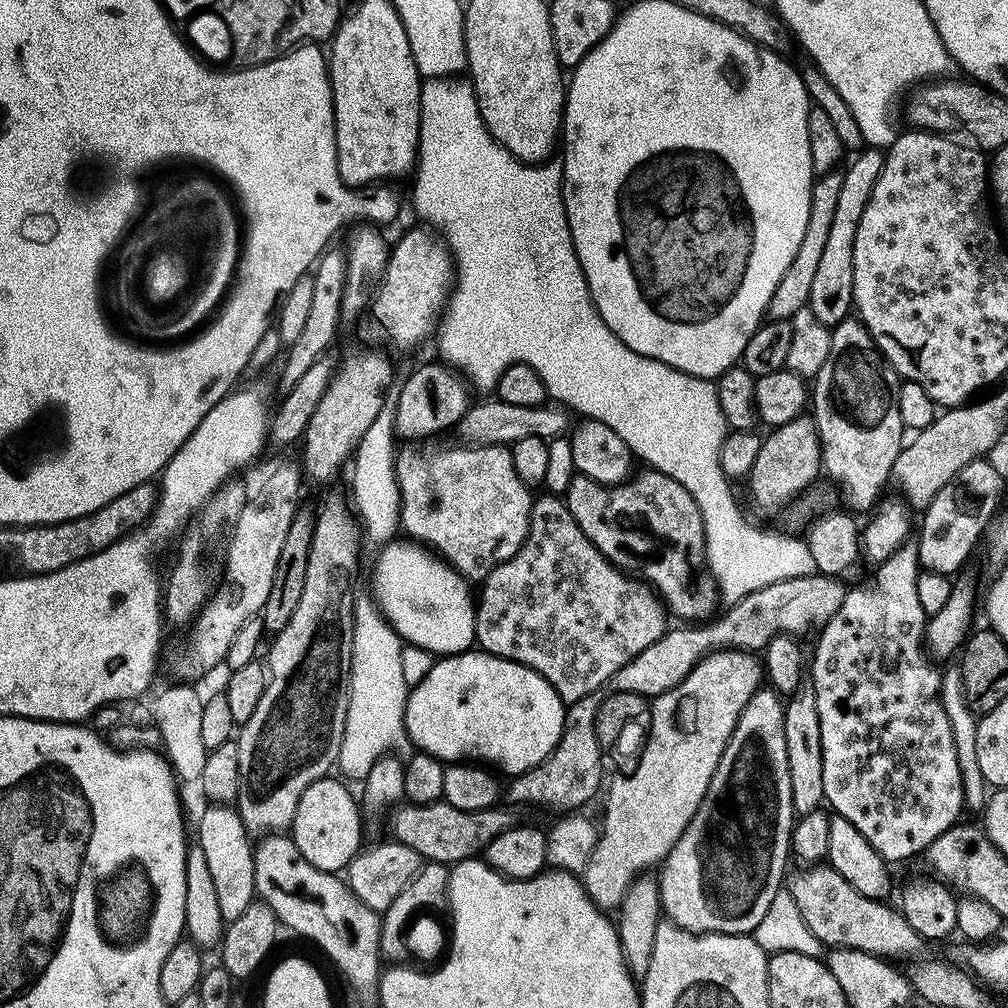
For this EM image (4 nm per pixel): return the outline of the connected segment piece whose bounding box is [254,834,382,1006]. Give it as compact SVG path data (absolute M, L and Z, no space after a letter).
M269 834L255 845L254 851L257 897L274 910L285 929L313 940L332 959L333 966L348 979L362 1003L379 1005L382 957L378 913L364 905L337 873L314 867L298 850L291 835Z

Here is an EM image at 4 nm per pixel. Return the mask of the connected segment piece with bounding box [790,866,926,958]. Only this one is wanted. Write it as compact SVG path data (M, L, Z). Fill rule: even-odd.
M808 866L800 871L804 872L798 873L792 884L790 880L790 891L802 922L824 946L853 948L883 958L916 958L924 952L925 940L910 927L910 922L906 922L899 910L893 905L891 908L891 903L858 894L858 890L854 890L854 886L850 886L850 882L830 866Z

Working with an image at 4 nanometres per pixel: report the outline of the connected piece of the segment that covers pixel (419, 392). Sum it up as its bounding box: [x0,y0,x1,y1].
[396,363,474,442]

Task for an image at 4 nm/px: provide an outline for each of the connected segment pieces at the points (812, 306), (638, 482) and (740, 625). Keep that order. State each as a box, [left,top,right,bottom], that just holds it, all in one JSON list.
[[808,146,884,326],[562,468,718,622],[611,574,846,698]]

